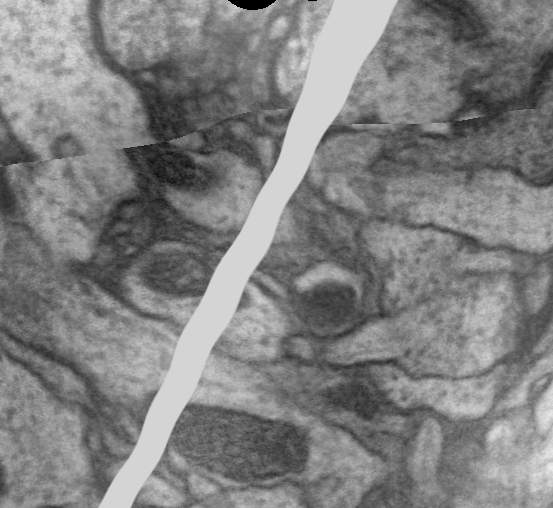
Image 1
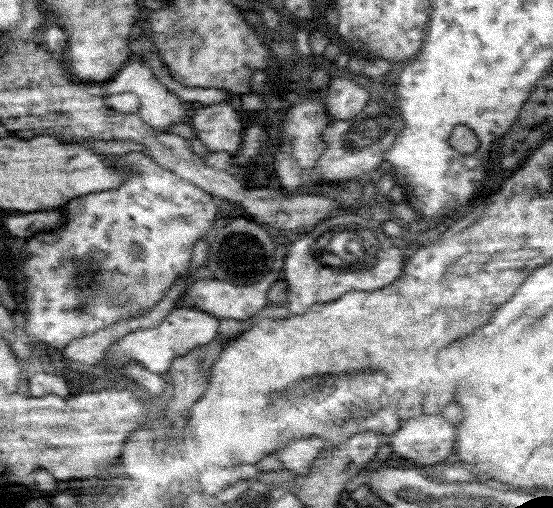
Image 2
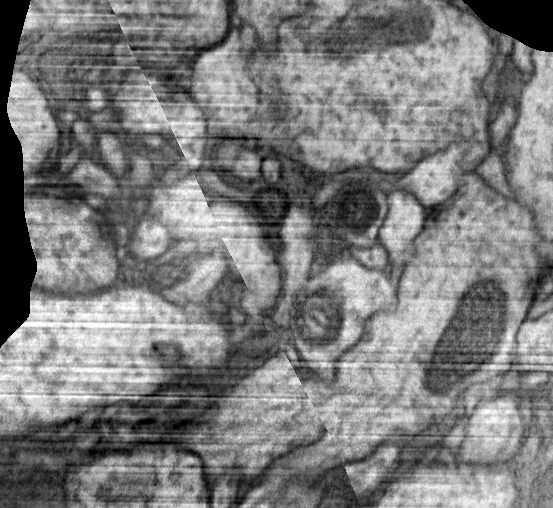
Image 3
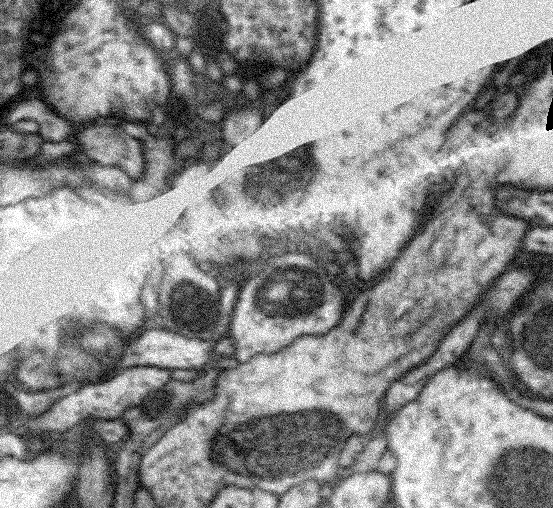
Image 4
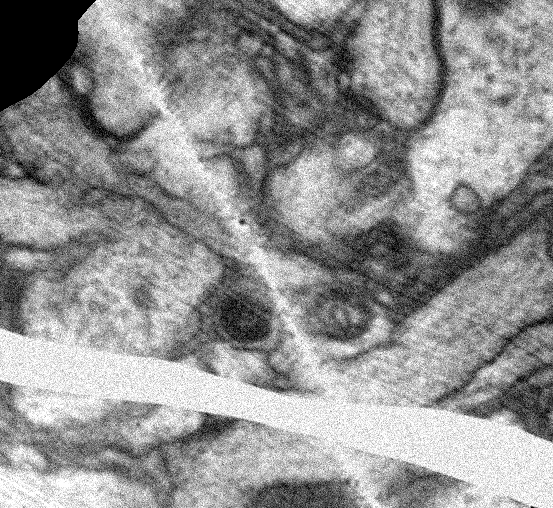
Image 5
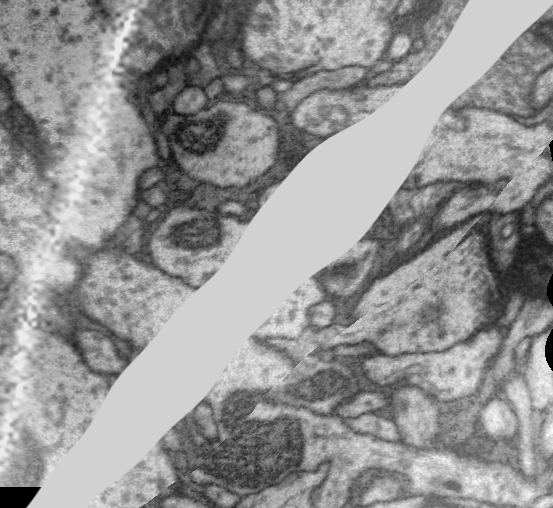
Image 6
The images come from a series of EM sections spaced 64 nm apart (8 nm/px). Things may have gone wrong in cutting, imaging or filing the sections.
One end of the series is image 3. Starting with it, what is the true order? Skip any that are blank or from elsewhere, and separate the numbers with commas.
3, 5, 2, 4, 1, 6

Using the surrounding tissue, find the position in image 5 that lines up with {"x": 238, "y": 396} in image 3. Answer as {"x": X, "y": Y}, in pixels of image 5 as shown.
{"x": 478, "y": 273}

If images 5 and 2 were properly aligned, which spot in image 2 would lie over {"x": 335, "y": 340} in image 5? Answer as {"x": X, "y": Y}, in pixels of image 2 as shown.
{"x": 353, "y": 273}

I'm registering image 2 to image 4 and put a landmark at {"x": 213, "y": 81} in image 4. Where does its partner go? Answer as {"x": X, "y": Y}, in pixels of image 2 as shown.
{"x": 318, "y": 63}

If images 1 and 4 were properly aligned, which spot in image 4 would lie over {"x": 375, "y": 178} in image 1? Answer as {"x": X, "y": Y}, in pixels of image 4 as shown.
{"x": 77, "y": 158}

